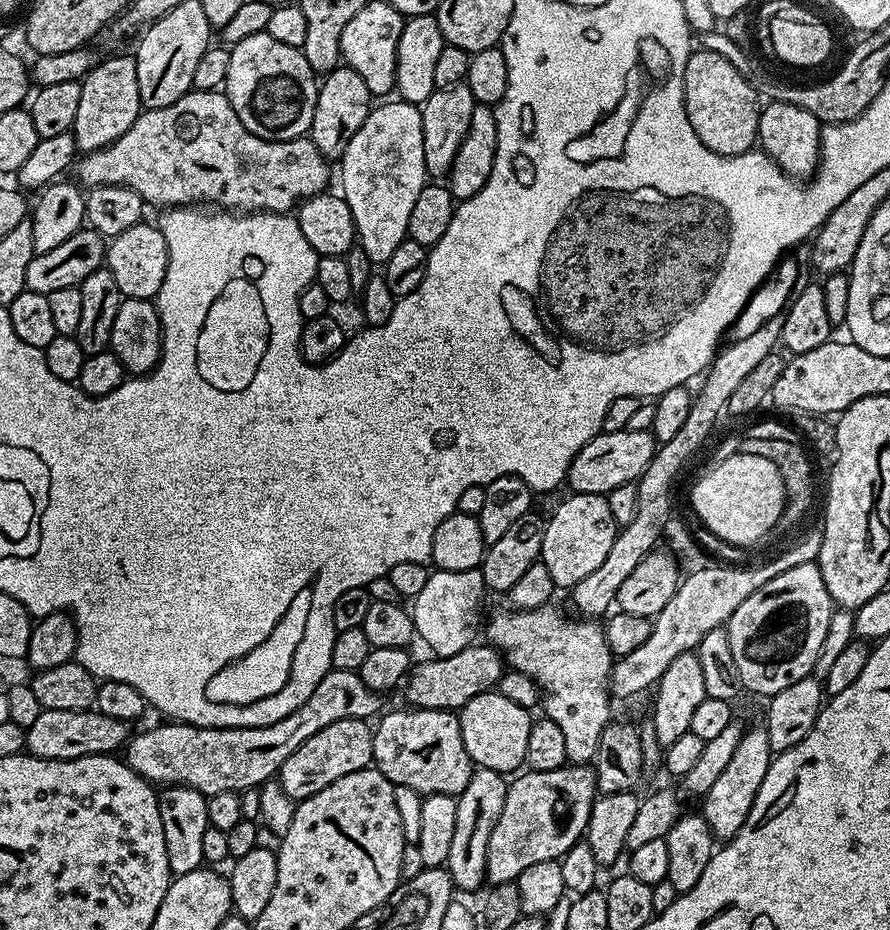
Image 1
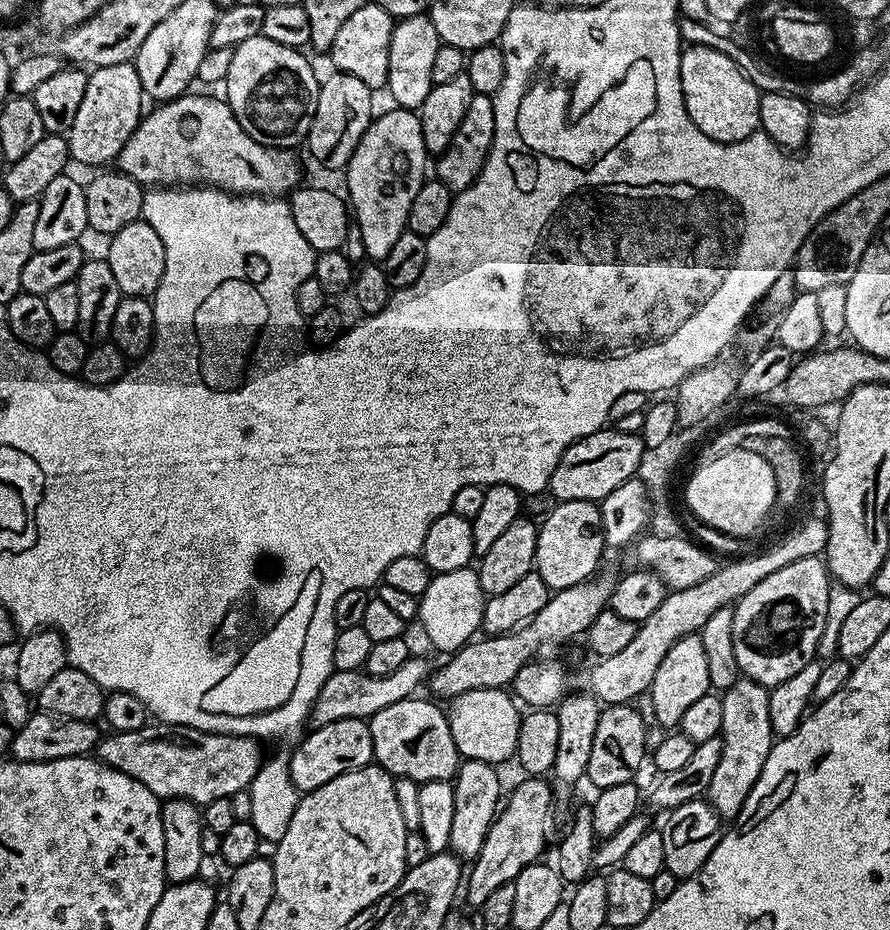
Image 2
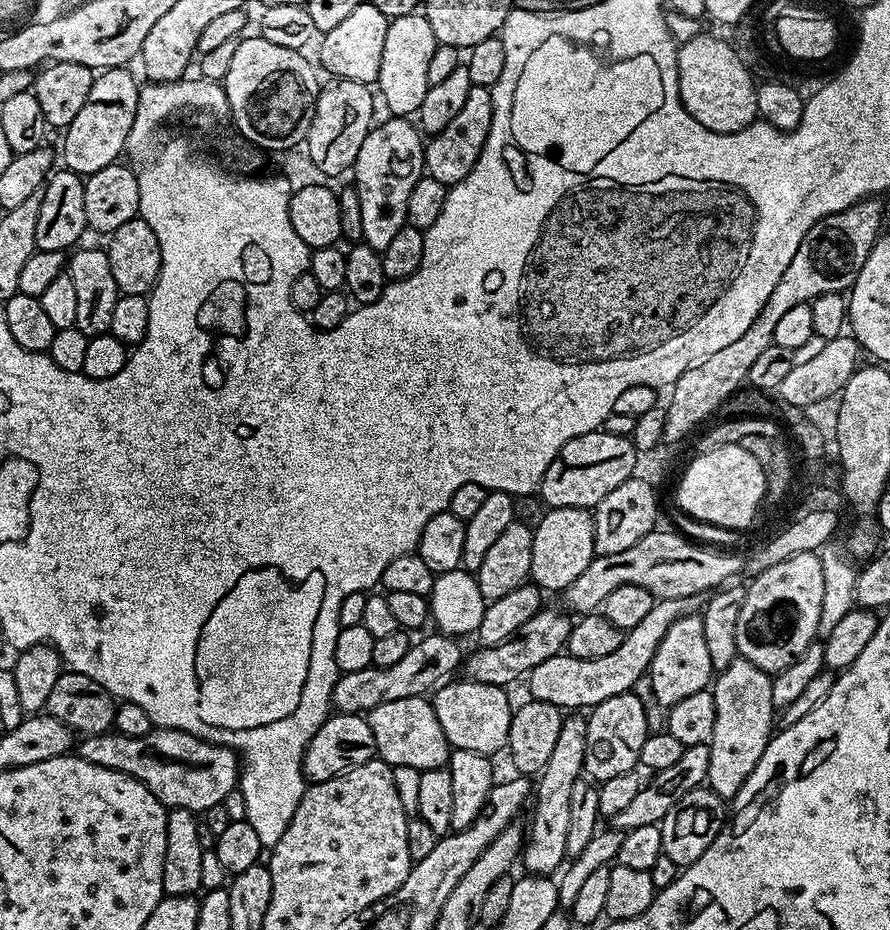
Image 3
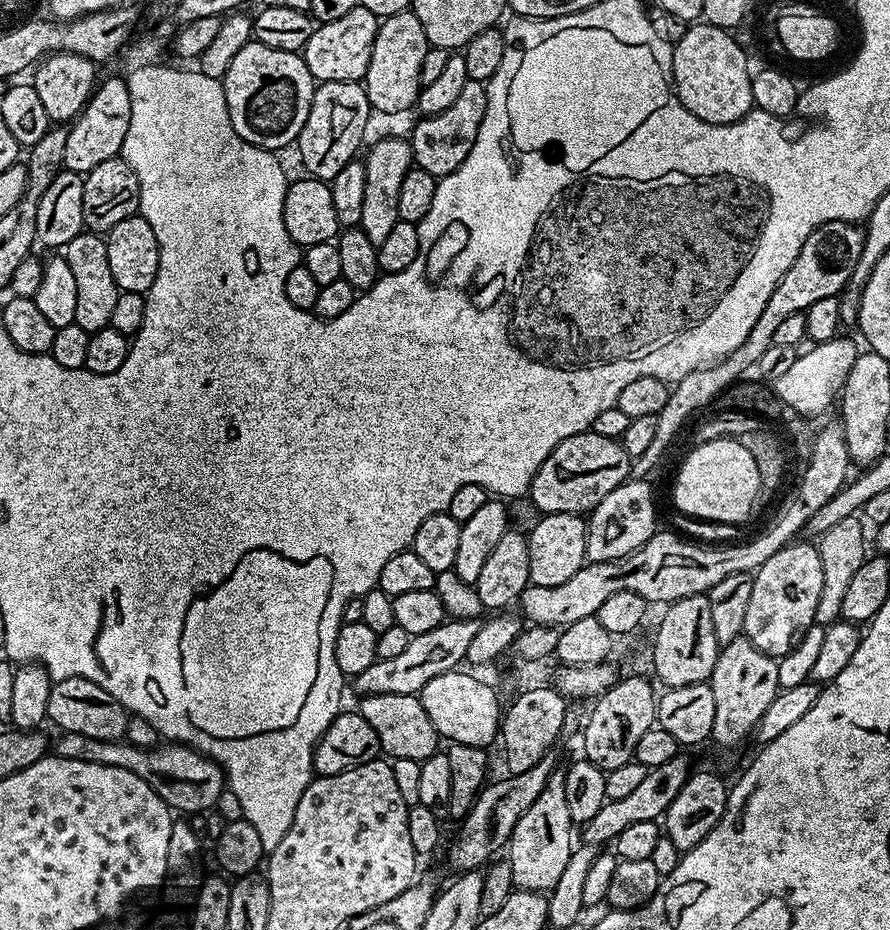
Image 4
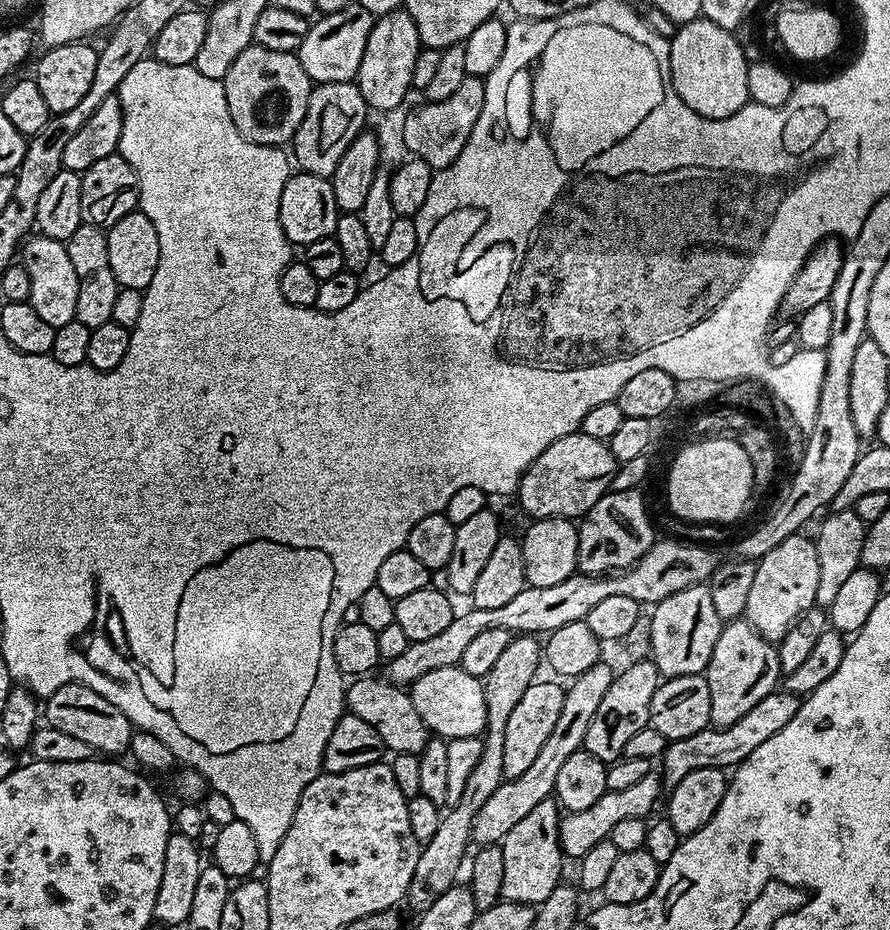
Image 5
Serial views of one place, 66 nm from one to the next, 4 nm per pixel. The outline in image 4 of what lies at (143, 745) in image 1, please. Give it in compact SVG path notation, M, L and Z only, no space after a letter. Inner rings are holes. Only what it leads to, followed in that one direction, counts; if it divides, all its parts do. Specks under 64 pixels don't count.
M451 619L439 624L434 630L426 630L426 634L418 634L409 639L406 650L395 658L376 660L362 674L351 677L350 688L357 692L357 697L377 696L378 694L417 695L426 686L426 682L438 678L438 674L457 671L465 663L470 641L478 634L481 621L479 619ZM73 732L63 733L59 738L61 740L54 744L55 755L67 760L85 760L102 766L118 766L122 770L130 770L147 782L169 808L180 814L200 814L211 809L226 788L224 769L211 756L205 756L187 744L164 742L161 743L161 748L156 748L157 746L130 744L123 739L86 738Z

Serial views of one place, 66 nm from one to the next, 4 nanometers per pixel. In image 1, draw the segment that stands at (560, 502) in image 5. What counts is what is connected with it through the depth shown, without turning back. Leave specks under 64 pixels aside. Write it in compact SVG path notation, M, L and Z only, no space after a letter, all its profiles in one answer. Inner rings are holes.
M624 428L621 432L606 432L601 430L597 436L590 438L568 467L566 484L572 492L582 494L598 494L603 496L614 491L618 486L639 481L640 476L648 468L648 463L656 456L658 441L651 431L630 430Z

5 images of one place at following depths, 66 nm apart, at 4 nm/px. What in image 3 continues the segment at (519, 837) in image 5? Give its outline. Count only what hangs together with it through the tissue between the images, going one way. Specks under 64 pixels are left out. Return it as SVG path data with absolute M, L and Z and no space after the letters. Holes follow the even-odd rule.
M583 715L571 716L565 719L562 730L558 730L558 742L554 745L554 754L550 754L550 762L546 762L543 772L539 773L534 784L536 817L532 820L530 839L522 848L522 864L524 860L525 866L528 867L525 869L537 876L555 873L555 868L559 869L566 860L566 833L570 826L570 790L574 790L574 782L581 779L584 772L588 725Z

